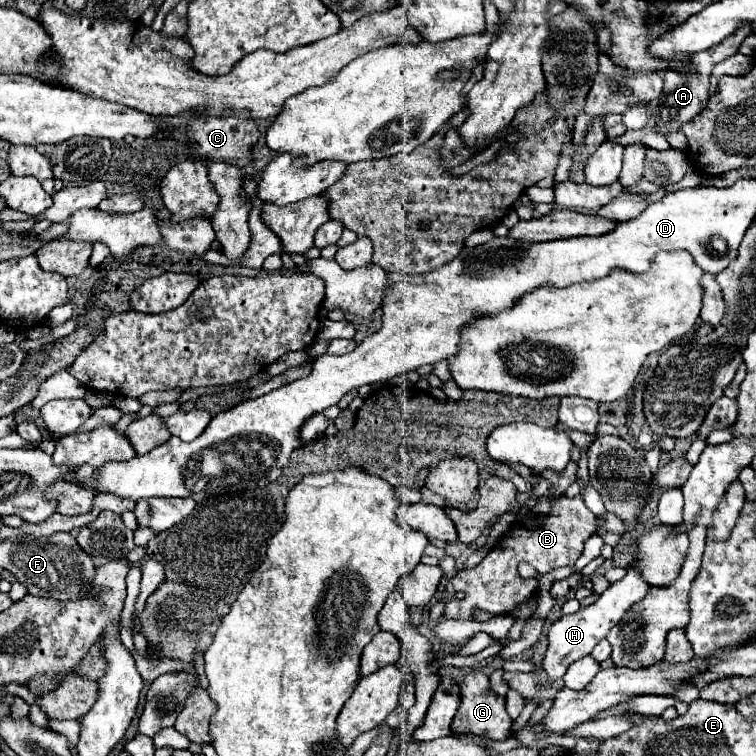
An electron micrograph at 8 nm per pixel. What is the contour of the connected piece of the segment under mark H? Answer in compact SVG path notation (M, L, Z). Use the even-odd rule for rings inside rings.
M627 569L627 575L615 583L611 583L609 589L593 605L581 607L577 613L563 615L561 619L557 619L547 633L549 645L547 645L545 659L543 659L543 669L545 669L547 677L551 681L561 679L571 663L589 655L593 651L593 647L601 639L607 637L611 627L617 625L617 621L621 621L621 617L629 611L629 607L633 607L637 601L641 601L645 597L647 589L649 589L649 583L645 583L645 579L635 569Z

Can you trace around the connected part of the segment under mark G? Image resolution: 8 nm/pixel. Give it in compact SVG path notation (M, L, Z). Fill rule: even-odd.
M481 671L465 673L463 679L459 681L459 695L461 695L461 705L451 723L453 733L475 733L475 735L485 735L493 741L507 737L513 721L505 711L505 697L491 691L489 677L485 673Z

